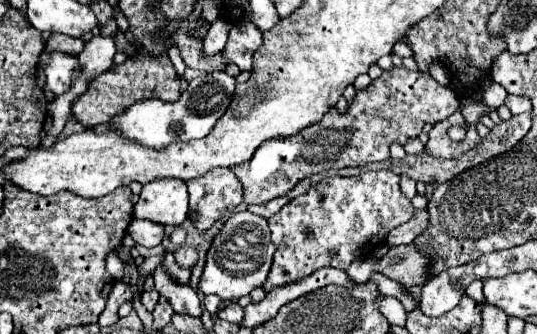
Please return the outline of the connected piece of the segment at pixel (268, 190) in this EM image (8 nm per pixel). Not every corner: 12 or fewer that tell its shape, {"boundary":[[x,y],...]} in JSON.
{"boundary":[[404,66],[231,171],[247,205],[323,169],[385,161],[456,93]]}

